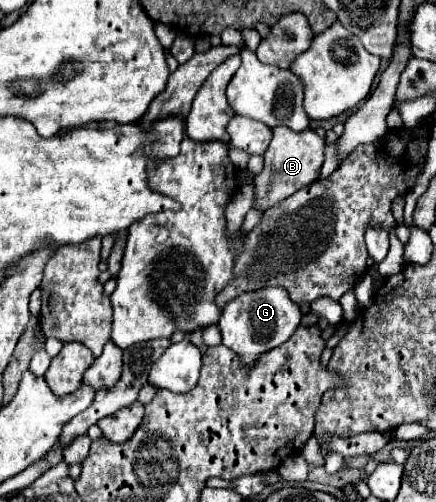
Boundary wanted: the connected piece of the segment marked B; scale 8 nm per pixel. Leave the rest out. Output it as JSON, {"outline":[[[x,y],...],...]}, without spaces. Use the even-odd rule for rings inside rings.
{"outline":[[[277,126],[273,128],[273,140],[263,156],[265,168],[261,174],[255,176],[255,208],[259,210],[271,208],[273,204],[291,196],[295,190],[319,178],[319,170],[325,160],[325,140],[315,130],[309,128],[295,132],[287,126]]]}

